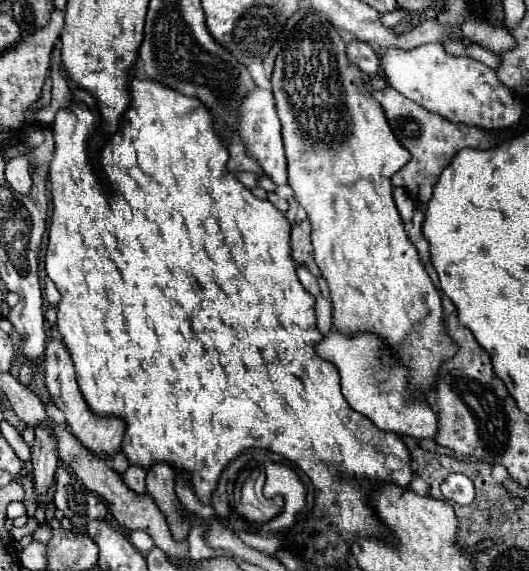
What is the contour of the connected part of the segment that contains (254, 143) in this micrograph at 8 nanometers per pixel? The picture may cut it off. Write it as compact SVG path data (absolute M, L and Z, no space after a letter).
M255 86L239 106L237 114L237 128L241 134L241 142L245 142L247 154L259 162L263 172L271 176L275 184L287 184L287 162L285 162L285 150L281 140L281 122L275 112L275 98L271 90L263 90L261 86Z

